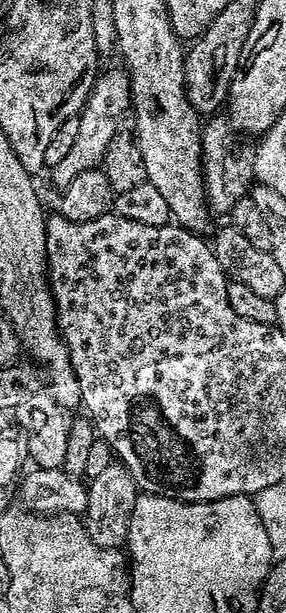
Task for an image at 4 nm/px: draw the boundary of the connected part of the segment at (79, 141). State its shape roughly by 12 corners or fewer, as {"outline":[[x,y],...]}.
{"outline":[[102,71],[79,113],[58,189],[104,161],[130,111],[129,73]]}

